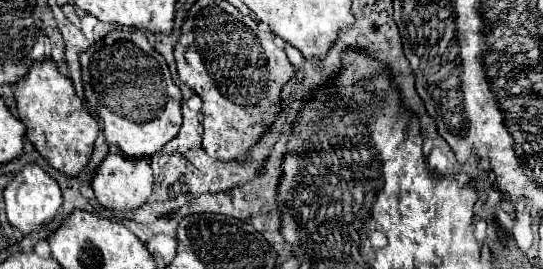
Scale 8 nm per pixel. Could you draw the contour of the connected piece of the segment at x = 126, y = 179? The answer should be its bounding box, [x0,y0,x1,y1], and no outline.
[92,154,152,212]

